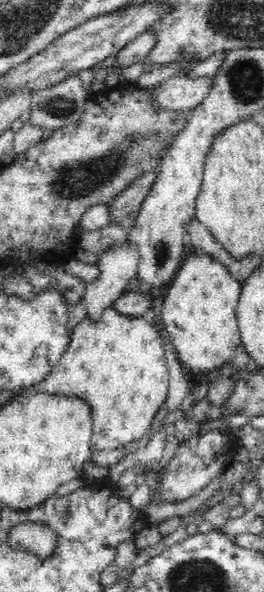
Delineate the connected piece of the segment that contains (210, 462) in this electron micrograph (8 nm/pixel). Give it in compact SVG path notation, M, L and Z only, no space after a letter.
M213 429L205 436L193 436L178 447L176 455L170 460L167 472L164 474L161 487L161 498L167 502L181 502L195 496L203 490L212 478L219 476L220 472L230 462L221 454L227 450L225 434L219 434L219 429Z

